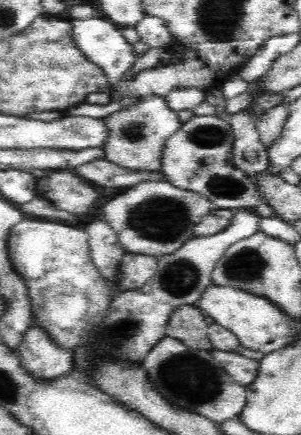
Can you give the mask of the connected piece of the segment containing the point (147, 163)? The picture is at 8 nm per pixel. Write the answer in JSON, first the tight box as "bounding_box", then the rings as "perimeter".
{"bounding_box":[102,96,183,171],"perimeter":[[[162,96],[142,97],[134,108],[110,114],[105,118],[105,123],[108,127],[108,140],[102,147],[105,159],[132,171],[160,171],[166,142],[183,125],[178,112],[172,110]]]}

